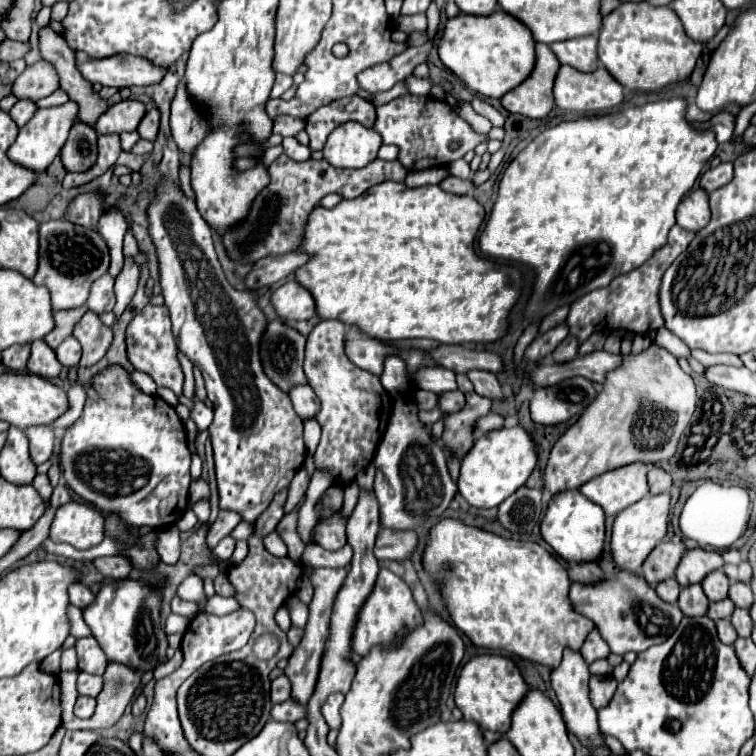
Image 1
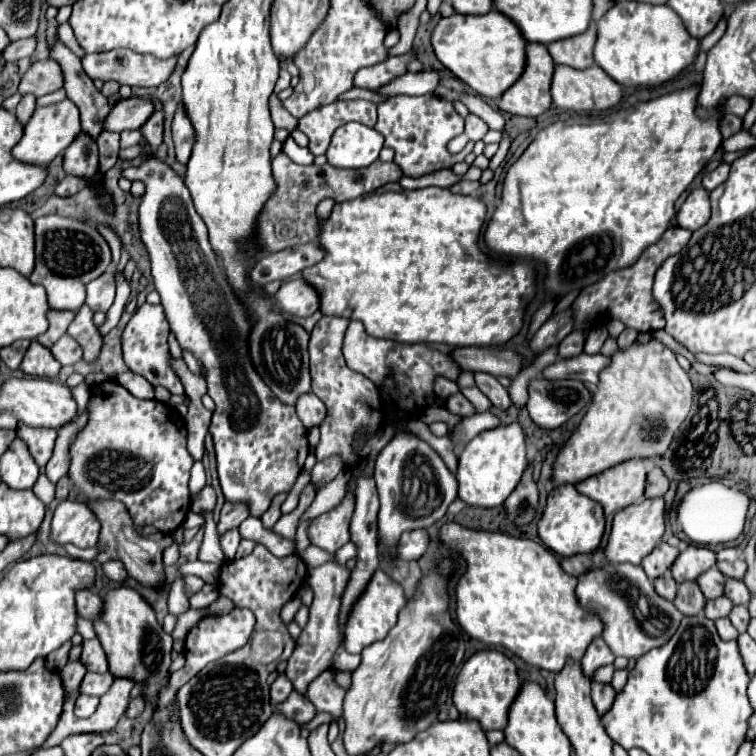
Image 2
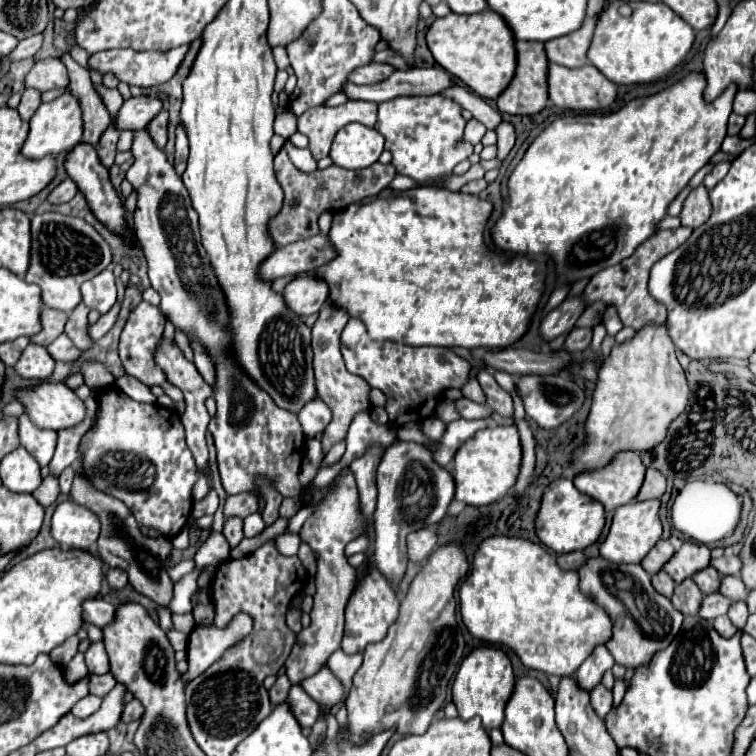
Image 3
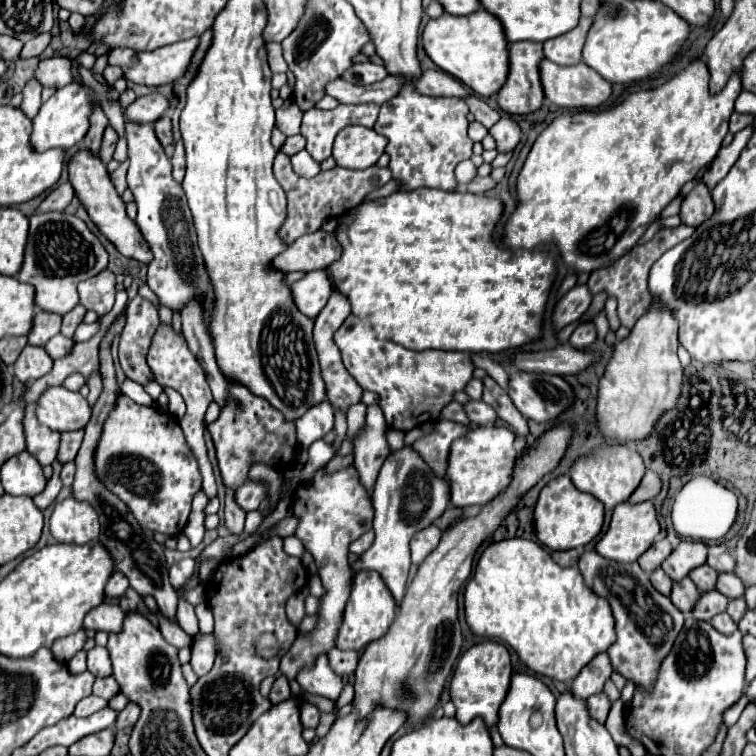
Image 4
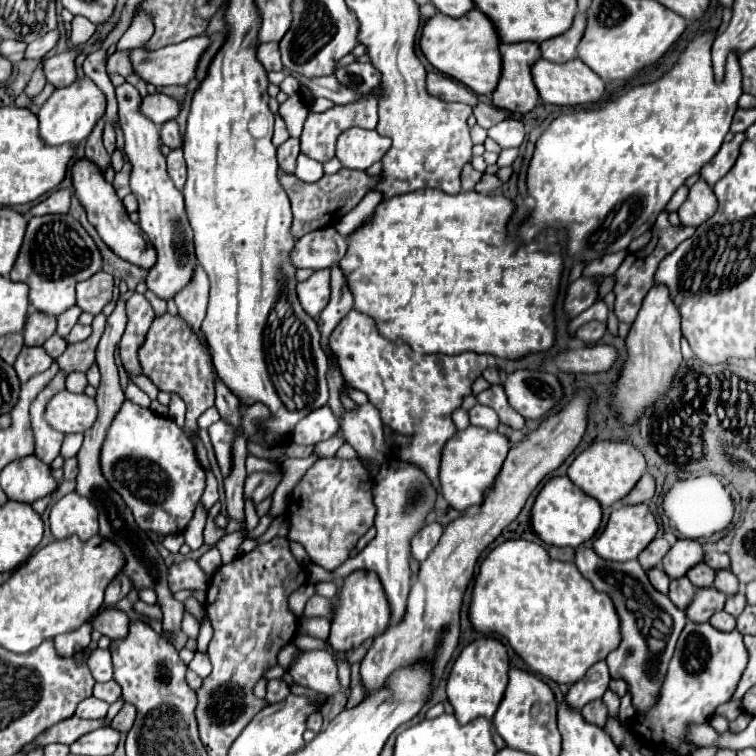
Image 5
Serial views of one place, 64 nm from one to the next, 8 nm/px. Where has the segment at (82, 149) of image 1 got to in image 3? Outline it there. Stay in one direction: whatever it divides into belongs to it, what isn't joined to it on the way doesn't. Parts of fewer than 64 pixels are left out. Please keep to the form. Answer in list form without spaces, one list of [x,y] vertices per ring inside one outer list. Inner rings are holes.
[[[76,144],[68,156],[66,156],[66,162],[64,162],[64,168],[68,172],[68,176],[78,184],[80,192],[86,196],[92,212],[96,214],[96,218],[100,222],[104,222],[108,228],[112,228],[114,232],[122,232],[124,236],[128,236],[128,230],[126,230],[126,222],[124,222],[124,208],[122,208],[122,202],[116,194],[116,190],[112,188],[110,180],[108,180],[108,168],[104,168],[98,160],[98,154],[96,154],[96,148],[92,144]]]

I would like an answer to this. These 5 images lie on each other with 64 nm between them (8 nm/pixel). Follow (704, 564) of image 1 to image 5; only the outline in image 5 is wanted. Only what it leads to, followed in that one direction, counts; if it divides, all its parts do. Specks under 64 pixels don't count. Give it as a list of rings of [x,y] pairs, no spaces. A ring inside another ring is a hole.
[[[678,540],[662,560],[662,568],[670,578],[682,578],[690,568],[704,560],[704,550],[698,540]]]

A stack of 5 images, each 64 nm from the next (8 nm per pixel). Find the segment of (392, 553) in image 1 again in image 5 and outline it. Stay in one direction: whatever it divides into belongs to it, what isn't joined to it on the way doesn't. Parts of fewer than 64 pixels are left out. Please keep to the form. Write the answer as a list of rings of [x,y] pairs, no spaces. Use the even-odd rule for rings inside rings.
[[[432,522],[432,524],[426,524],[424,530],[420,530],[414,538],[412,538],[412,558],[416,562],[424,562],[426,556],[432,552],[432,548],[438,544],[442,536],[442,526]]]

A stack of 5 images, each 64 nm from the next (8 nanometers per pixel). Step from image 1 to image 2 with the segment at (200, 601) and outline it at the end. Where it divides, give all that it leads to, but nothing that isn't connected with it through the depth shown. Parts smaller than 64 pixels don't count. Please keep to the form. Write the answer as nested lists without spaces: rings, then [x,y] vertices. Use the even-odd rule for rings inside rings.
[[[184,576],[184,590],[186,590],[186,596],[192,598],[204,584],[205,582],[202,582],[202,578],[198,578],[198,576]]]

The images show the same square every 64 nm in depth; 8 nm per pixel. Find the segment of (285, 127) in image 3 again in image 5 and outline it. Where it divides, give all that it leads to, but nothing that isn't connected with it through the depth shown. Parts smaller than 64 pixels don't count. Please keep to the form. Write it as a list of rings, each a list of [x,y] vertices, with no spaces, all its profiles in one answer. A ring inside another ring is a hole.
[[[288,96],[288,100],[284,104],[280,104],[278,114],[286,122],[286,128],[288,128],[290,136],[300,136],[302,134],[304,120],[308,116],[308,106],[302,104],[302,100],[298,96]]]

